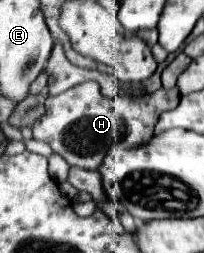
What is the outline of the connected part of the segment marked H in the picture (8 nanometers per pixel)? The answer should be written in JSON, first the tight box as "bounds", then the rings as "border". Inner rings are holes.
{"bounds":[32,81,180,169],"border":[[[94,81],[80,83],[68,89],[62,95],[46,99],[46,113],[34,121],[32,131],[36,141],[44,141],[52,147],[54,153],[66,159],[68,165],[76,165],[82,169],[98,169],[108,155],[110,147],[118,151],[126,151],[130,147],[140,147],[148,143],[154,135],[154,125],[158,115],[174,109],[180,101],[178,87],[164,89],[150,95],[124,95],[104,99],[98,85]],[[138,101],[138,103],[136,103]]]}

